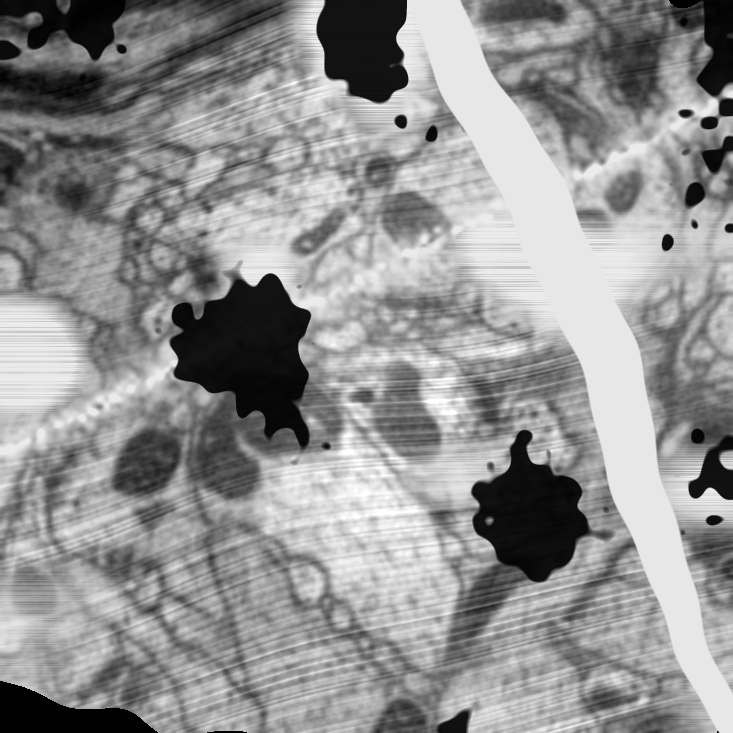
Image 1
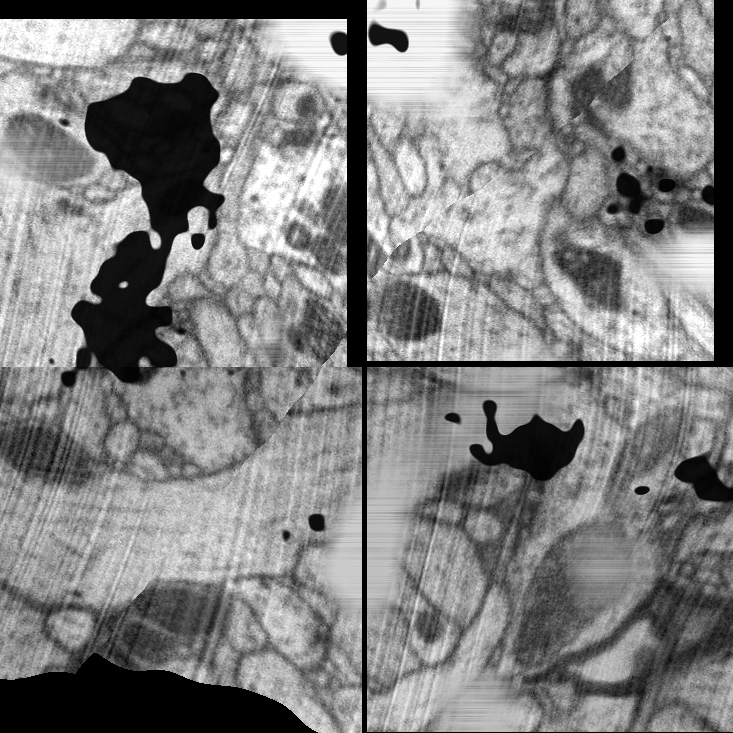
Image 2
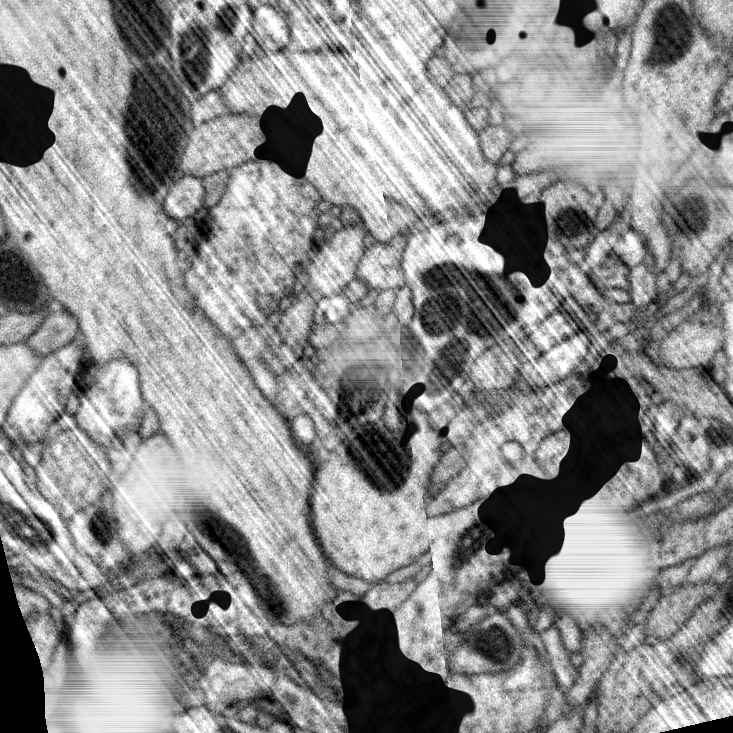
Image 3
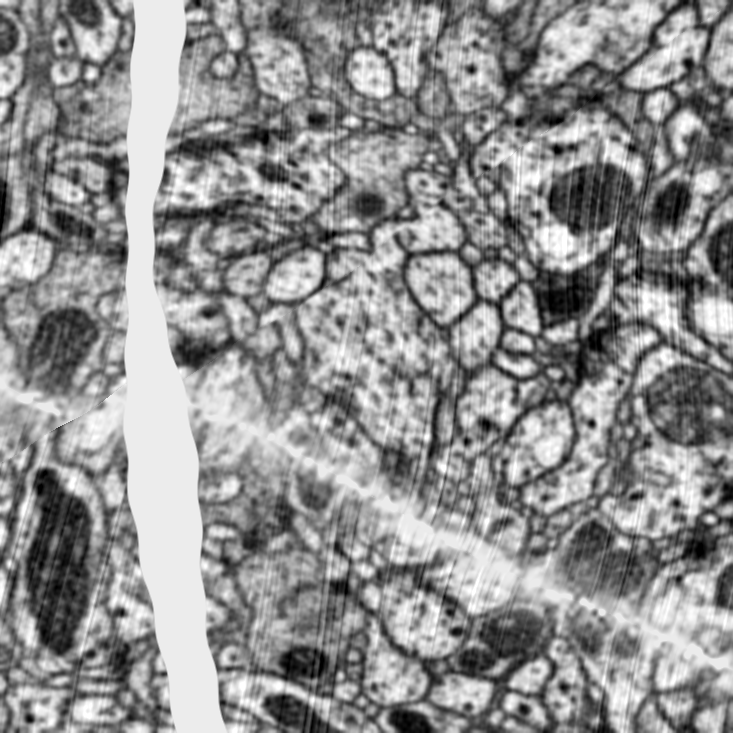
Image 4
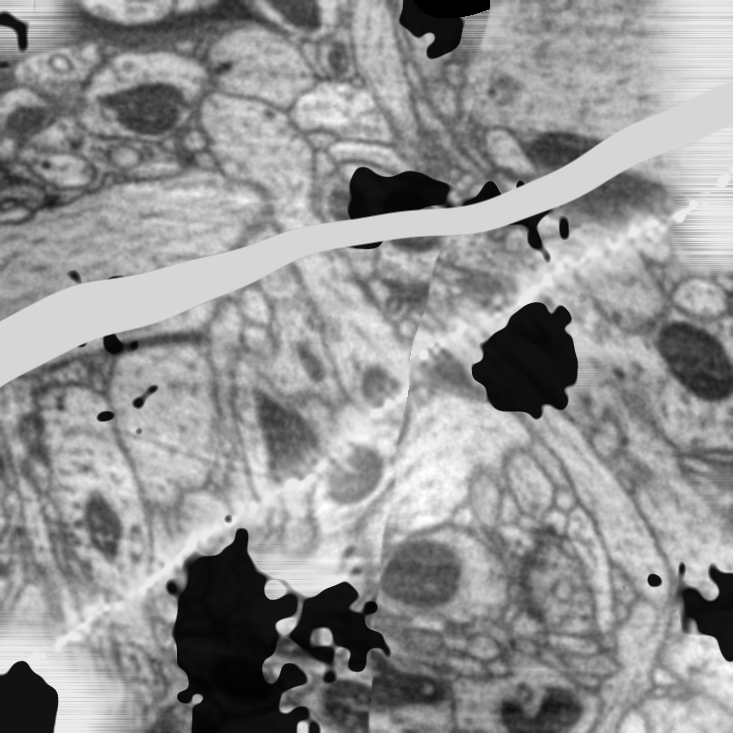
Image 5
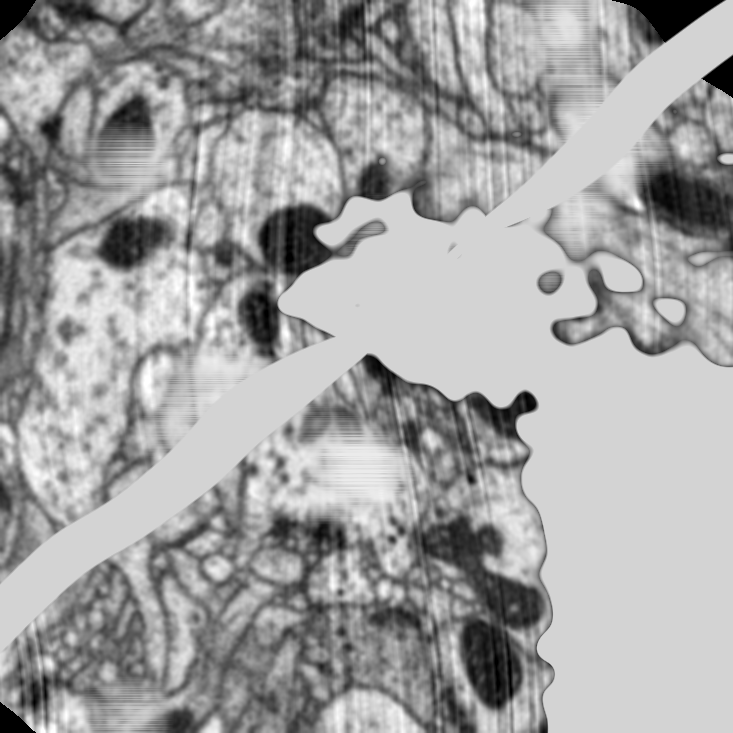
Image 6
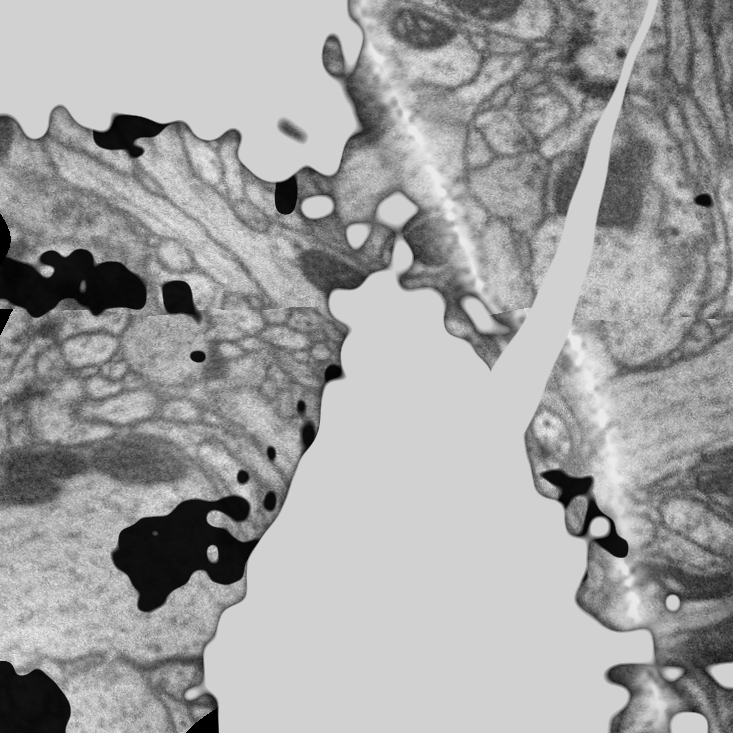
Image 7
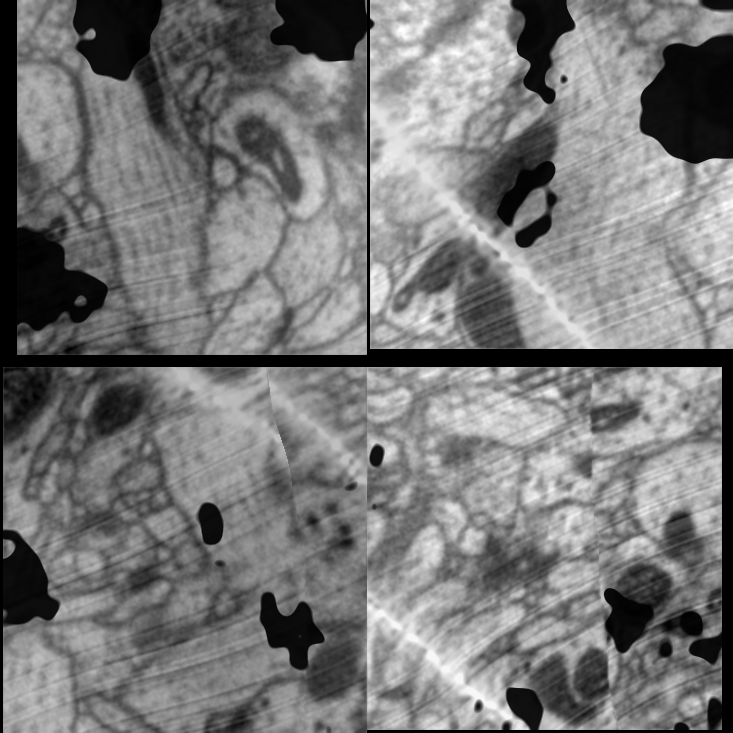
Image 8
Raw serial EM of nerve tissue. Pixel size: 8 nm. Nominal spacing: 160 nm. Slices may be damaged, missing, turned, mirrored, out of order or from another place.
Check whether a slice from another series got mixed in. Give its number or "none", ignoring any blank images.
4

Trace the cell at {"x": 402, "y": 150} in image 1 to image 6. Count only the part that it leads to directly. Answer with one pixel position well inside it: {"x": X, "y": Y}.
{"x": 209, "y": 234}

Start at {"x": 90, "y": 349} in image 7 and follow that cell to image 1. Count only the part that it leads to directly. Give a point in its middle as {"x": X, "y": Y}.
{"x": 310, "y": 584}

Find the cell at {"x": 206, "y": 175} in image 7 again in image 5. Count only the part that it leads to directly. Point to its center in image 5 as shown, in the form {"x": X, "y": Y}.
{"x": 579, "y": 531}

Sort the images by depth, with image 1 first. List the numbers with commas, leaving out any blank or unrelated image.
1, 6, 2, 3, 8, 5, 7

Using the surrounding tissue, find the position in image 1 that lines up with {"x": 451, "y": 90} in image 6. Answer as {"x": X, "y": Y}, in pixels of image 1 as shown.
{"x": 688, "y": 271}

